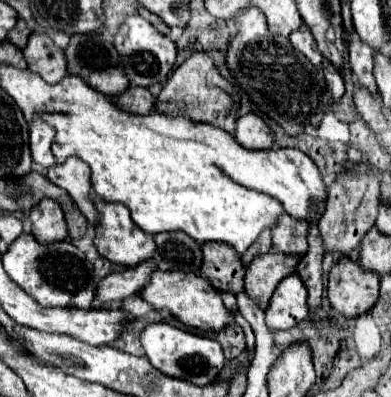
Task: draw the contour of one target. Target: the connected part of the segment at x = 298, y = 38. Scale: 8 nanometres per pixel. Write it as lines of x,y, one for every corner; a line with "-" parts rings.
300,27
298,31
292,31
292,33
290,33
290,43
292,43
300,53
304,53
310,61
314,61
314,65
318,65
318,69
320,69
322,55
318,53
318,47
314,45
314,37
312,37
310,29

